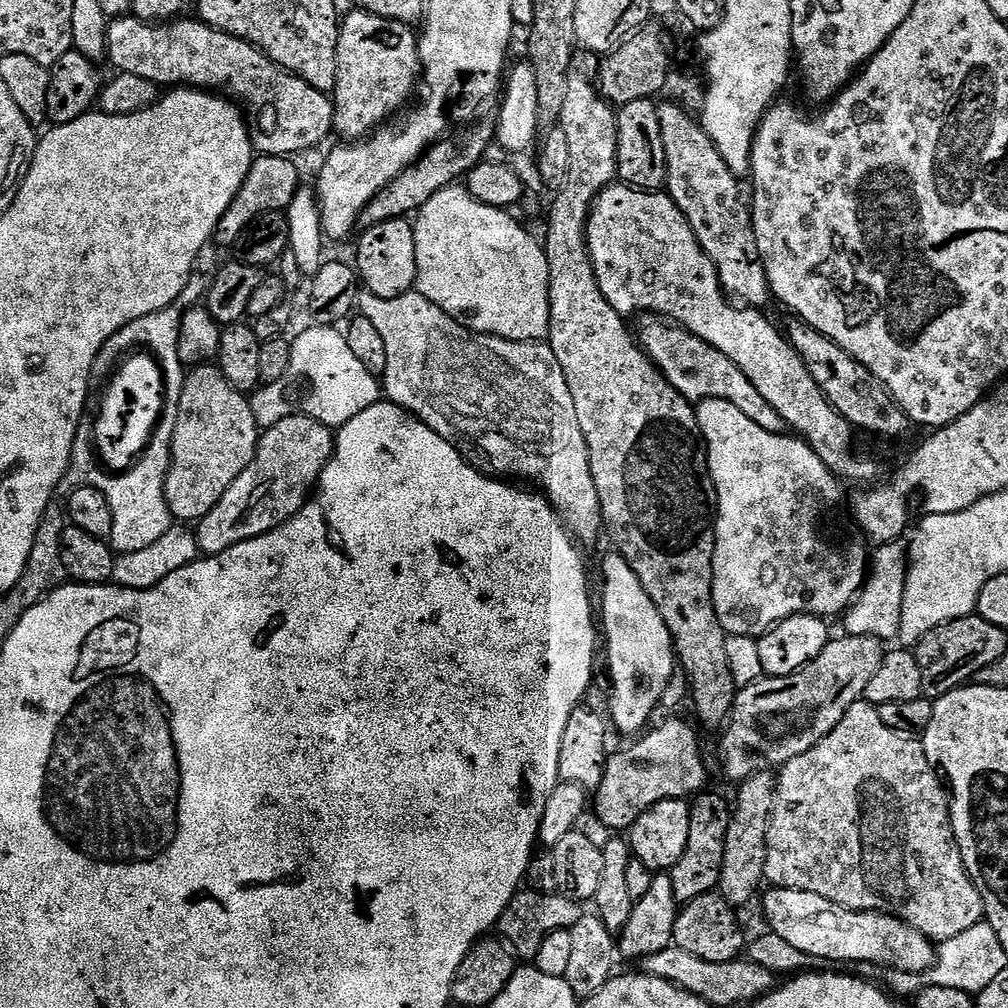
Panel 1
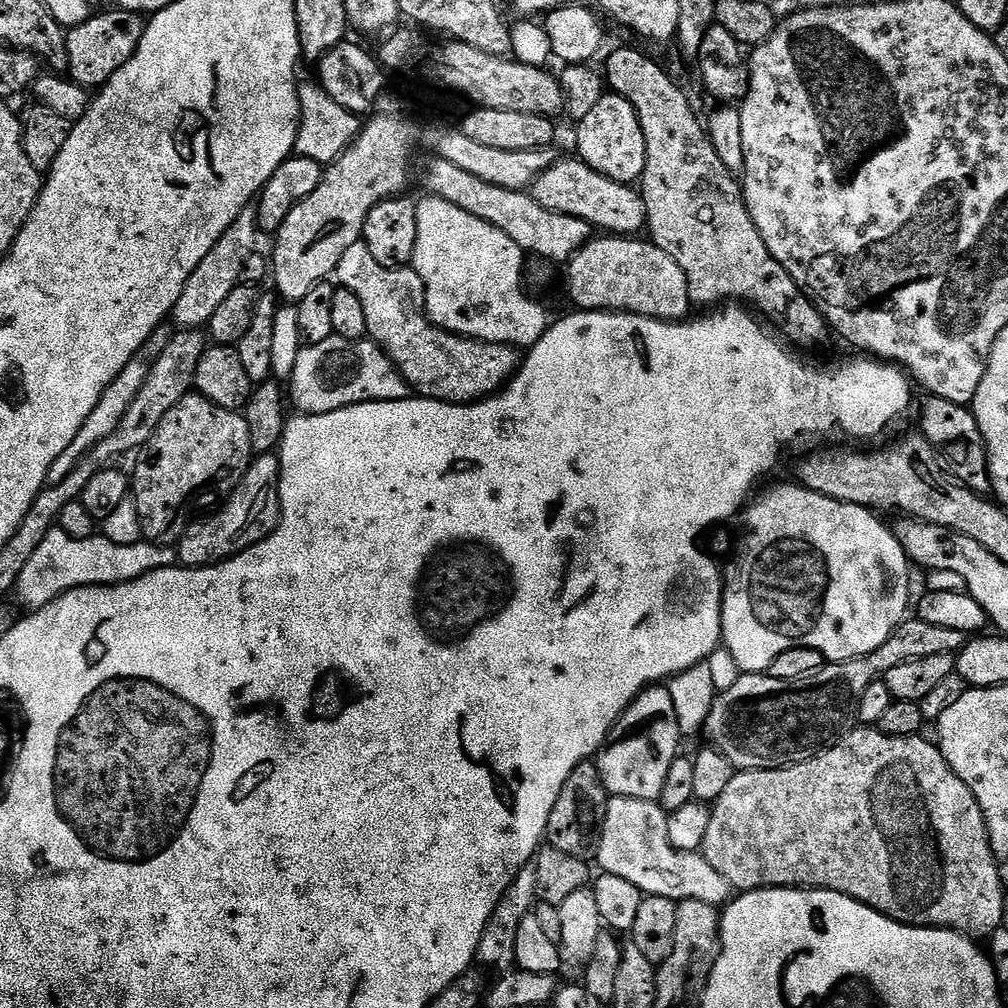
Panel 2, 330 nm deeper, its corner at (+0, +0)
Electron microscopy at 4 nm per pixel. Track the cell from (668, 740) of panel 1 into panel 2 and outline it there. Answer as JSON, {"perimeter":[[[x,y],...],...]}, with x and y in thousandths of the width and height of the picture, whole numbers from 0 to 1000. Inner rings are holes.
{"perimeter":[[[901,613],[885,626],[884,633],[875,637],[871,645],[849,655],[818,658],[816,663],[795,675],[773,675],[761,669],[736,669],[724,685],[713,688],[707,693],[704,706],[698,714],[697,729],[702,729],[701,737],[714,745],[731,764],[751,766],[757,762],[778,762],[782,758],[800,756],[811,746],[824,742],[842,725],[855,685],[859,685],[859,681],[863,681],[879,665],[887,665],[887,661],[900,655],[923,653],[927,649],[939,647],[947,649],[957,638],[958,631],[955,627],[938,625],[938,621],[923,621],[923,617],[912,613]]]}

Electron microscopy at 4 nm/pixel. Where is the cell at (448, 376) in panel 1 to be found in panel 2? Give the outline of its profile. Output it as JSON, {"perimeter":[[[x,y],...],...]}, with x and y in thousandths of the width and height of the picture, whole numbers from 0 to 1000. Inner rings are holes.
{"perimeter":[[[360,242],[347,244],[335,260],[331,278],[336,285],[355,292],[359,299],[359,308],[363,312],[365,333],[380,345],[393,366],[400,371],[406,386],[414,394],[422,397],[440,397],[444,401],[467,401],[496,388],[516,363],[517,350],[506,341],[484,341],[481,337],[468,337],[465,333],[456,333],[453,329],[443,329],[429,320],[421,305],[421,281],[412,266],[384,266],[375,264],[371,252]]]}

